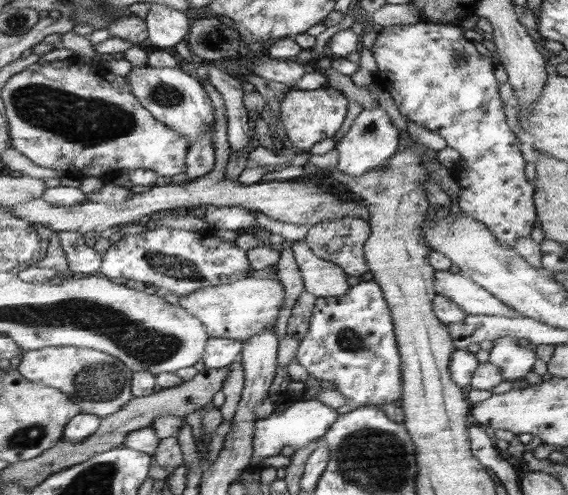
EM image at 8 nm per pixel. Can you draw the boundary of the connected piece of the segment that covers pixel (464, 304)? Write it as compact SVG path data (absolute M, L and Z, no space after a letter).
M436 271L436 289L439 295L449 297L473 316L506 316L507 318L519 318L522 314L504 302L501 302L494 294L479 286L472 278L461 272Z

